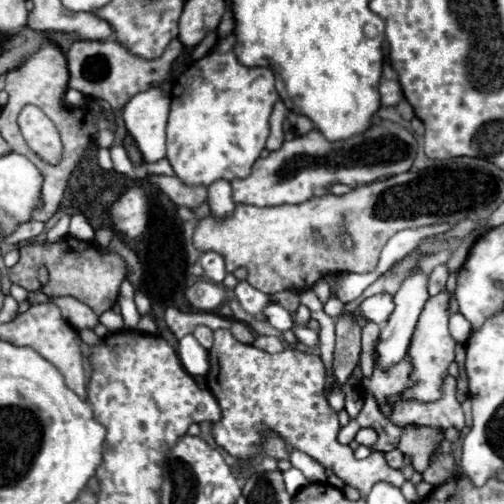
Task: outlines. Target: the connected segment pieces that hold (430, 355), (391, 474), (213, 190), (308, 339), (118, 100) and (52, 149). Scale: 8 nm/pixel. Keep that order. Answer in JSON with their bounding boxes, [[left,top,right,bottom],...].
[[403,290,455,402],[207,330,405,496],[207,180,235,218],[293,326,319,348],[67,40,183,110],[19,106,63,164]]

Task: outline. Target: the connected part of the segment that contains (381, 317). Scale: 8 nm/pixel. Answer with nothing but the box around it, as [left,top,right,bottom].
[357,292,395,324]

